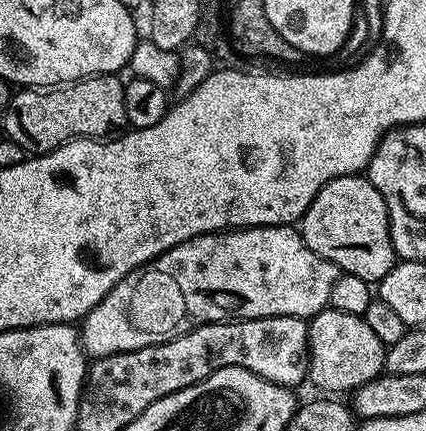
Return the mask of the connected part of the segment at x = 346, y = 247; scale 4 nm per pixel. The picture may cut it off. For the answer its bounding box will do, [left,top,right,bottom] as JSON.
[299,174,399,284]

